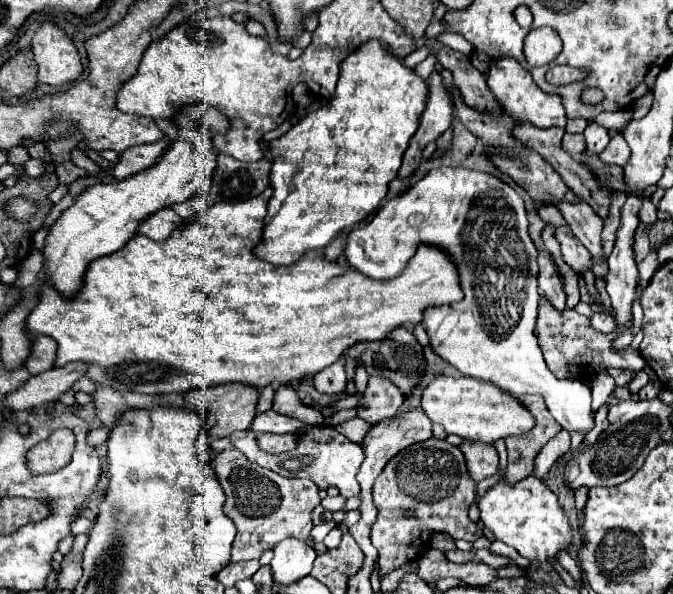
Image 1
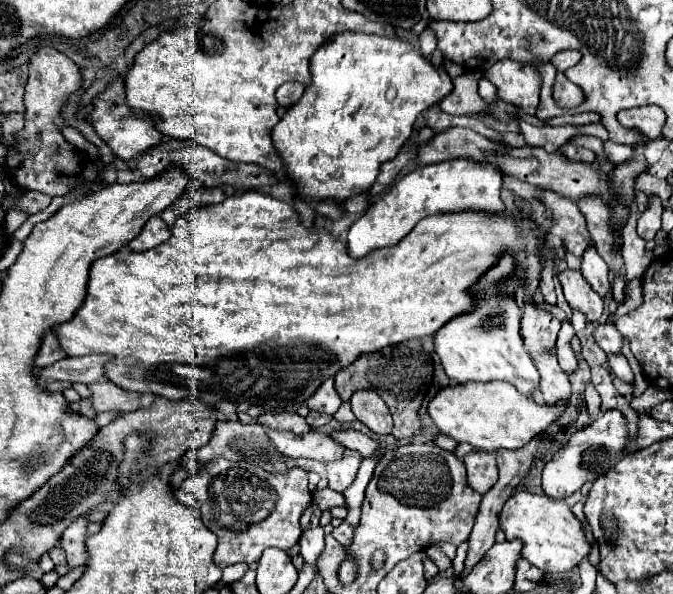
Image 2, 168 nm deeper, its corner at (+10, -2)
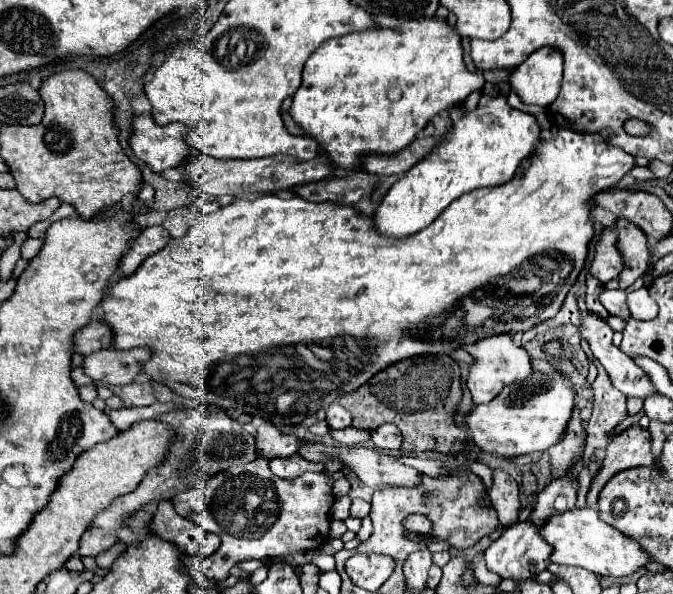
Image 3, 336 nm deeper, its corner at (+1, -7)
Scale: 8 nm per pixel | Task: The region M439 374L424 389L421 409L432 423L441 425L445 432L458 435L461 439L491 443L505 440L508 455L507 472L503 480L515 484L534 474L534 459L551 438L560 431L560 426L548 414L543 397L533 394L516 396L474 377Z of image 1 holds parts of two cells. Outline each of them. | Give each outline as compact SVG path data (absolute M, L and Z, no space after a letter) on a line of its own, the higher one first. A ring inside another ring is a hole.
M448 373L439 374L424 389L420 406L429 420L441 425L446 433L458 435L464 440L493 444L500 439L506 440L533 430L536 420L520 396L474 377L453 374L457 376L455 379Z
M533 394L520 396L520 399L533 415L536 425L530 432L505 440L509 462L503 480L507 484L515 484L534 474L534 459L561 429L553 416L548 414L543 397Z

